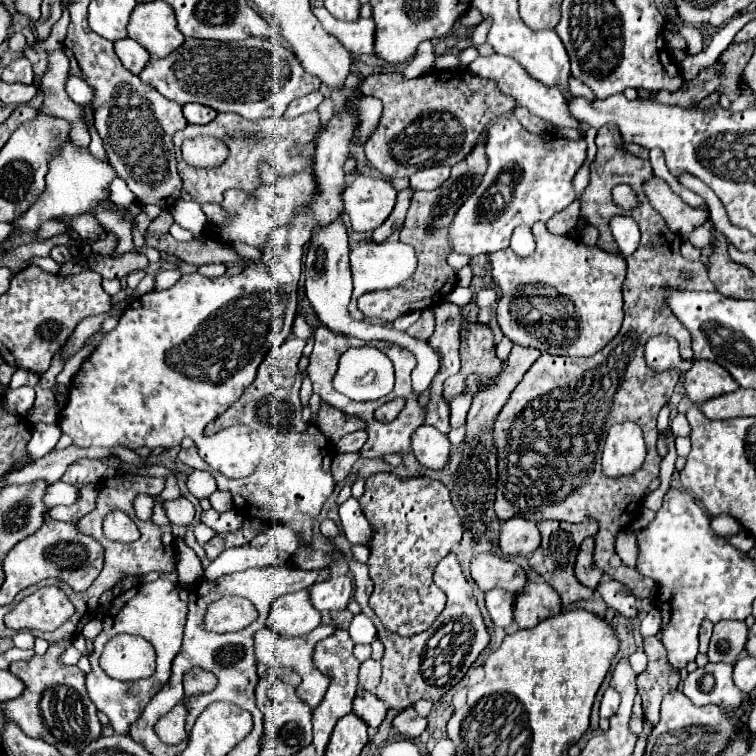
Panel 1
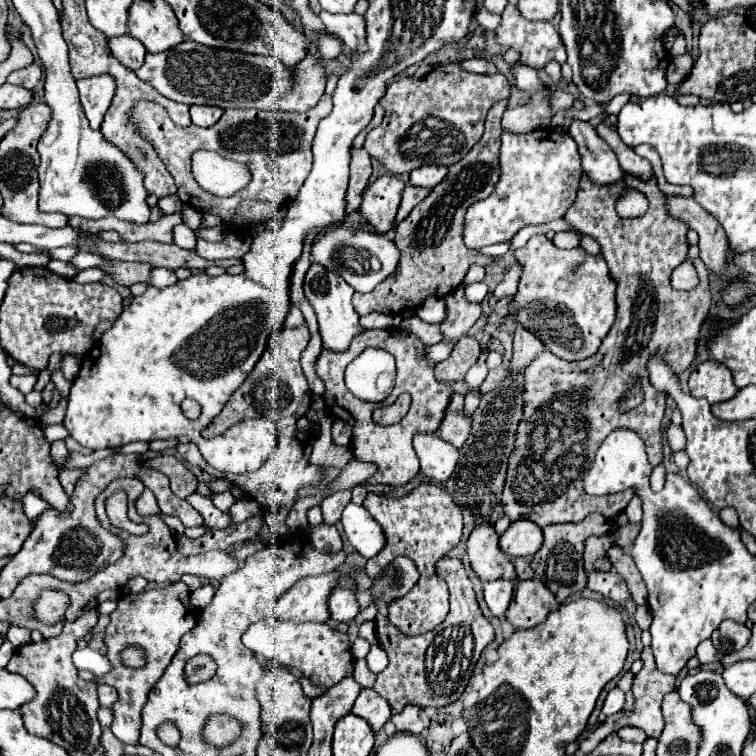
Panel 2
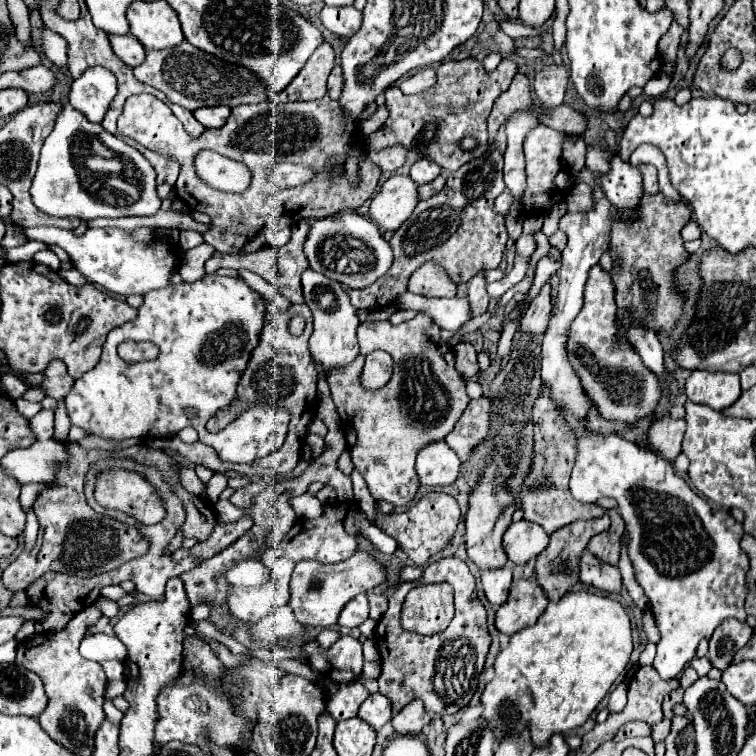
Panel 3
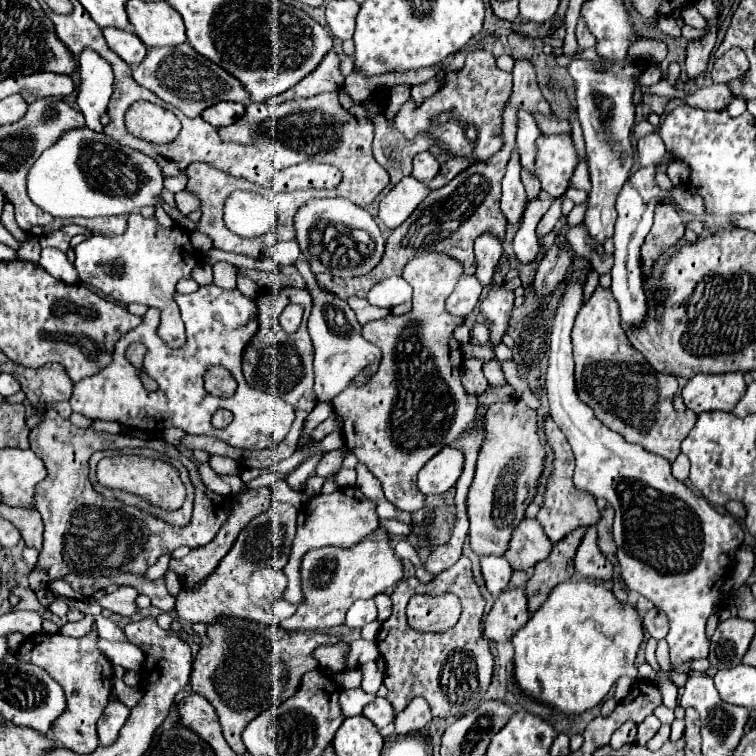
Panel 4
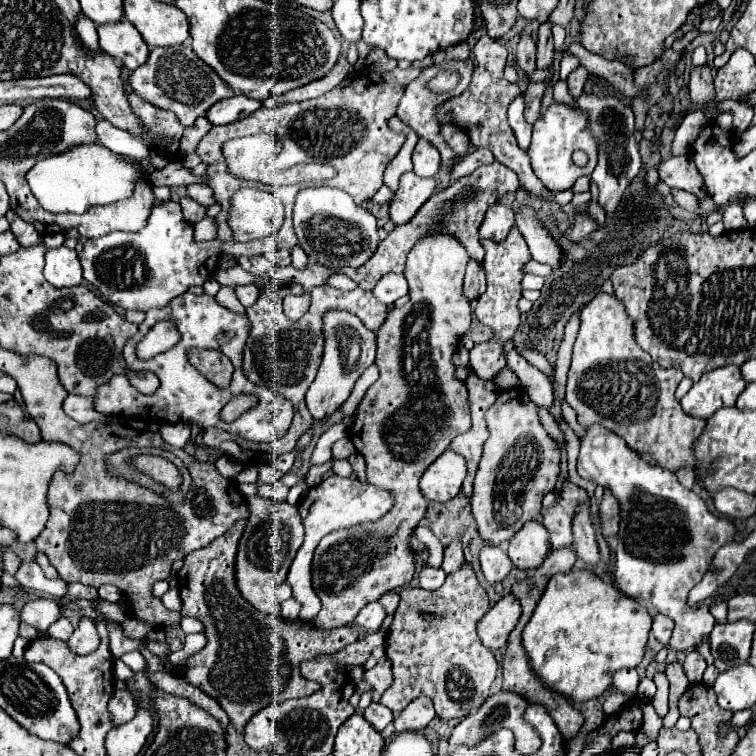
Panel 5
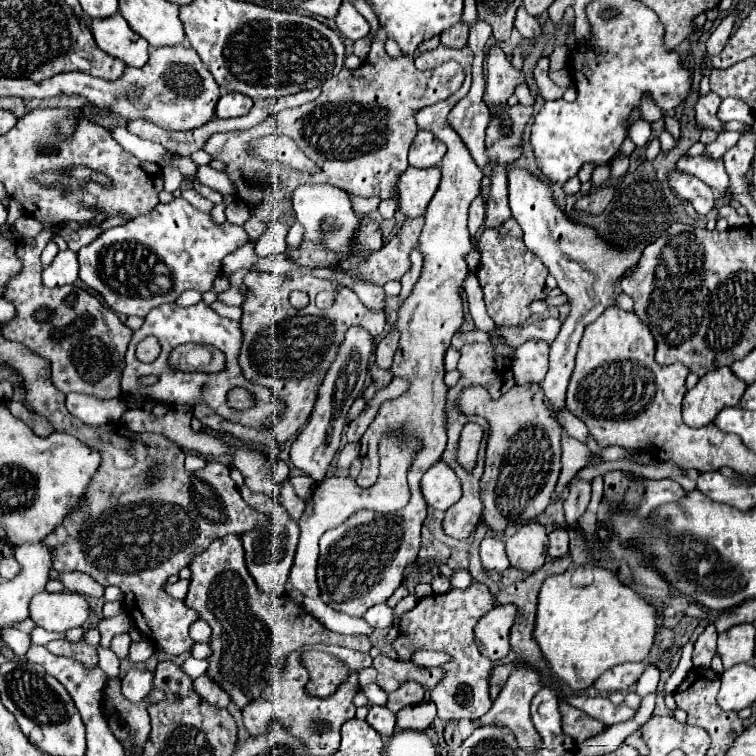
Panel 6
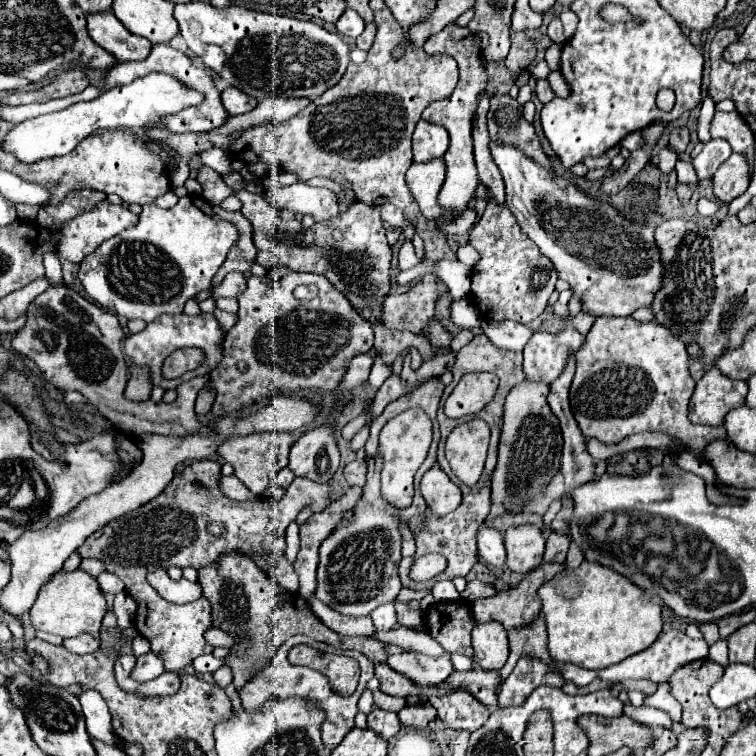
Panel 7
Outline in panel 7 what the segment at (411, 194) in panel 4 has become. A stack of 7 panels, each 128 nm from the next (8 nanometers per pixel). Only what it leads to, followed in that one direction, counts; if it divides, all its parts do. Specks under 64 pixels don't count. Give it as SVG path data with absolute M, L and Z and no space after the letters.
M442 158L426 162L426 164L412 164L406 172L406 184L420 206L420 212L428 220L436 220L442 208L436 202L438 190L446 176L446 164Z

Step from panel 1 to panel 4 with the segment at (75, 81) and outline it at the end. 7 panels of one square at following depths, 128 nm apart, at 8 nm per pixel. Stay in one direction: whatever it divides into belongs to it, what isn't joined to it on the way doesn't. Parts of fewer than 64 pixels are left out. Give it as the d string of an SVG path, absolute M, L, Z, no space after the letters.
M84 50L78 58L78 64L80 84L76 104L86 120L86 126L96 132L102 132L100 116L106 112L114 92L112 66L92 50Z

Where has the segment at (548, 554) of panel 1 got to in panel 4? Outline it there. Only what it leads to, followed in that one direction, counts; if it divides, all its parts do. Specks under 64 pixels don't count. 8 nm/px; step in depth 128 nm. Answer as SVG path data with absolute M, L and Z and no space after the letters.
M576 528L564 540L556 542L550 556L536 564L536 570L532 578L526 584L528 594L528 610L536 612L548 598L548 594L562 582L570 580L574 576L574 554L580 546L580 540L584 538L586 528Z

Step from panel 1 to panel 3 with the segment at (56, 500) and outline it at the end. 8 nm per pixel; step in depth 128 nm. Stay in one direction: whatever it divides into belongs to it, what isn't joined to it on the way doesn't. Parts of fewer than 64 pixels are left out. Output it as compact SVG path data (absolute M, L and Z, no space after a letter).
M30 508L26 512L26 530L24 530L24 540L26 540L26 550L32 548L34 540L36 540L36 534L38 534L38 520L36 520L36 514L34 510Z

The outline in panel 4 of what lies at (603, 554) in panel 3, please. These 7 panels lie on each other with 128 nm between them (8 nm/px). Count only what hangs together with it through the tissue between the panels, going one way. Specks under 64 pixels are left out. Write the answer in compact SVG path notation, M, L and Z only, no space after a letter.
M608 506L602 512L602 520L598 522L598 548L604 556L616 554L616 544L612 540L612 520L614 520L614 512L612 512L612 506Z

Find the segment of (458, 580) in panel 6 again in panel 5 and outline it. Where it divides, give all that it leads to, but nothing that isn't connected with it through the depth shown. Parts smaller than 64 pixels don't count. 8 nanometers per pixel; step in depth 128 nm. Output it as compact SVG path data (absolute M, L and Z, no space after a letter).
M456 536L450 540L450 544L444 546L444 560L442 560L442 570L446 574L456 572L464 564L464 552L462 552L462 538Z

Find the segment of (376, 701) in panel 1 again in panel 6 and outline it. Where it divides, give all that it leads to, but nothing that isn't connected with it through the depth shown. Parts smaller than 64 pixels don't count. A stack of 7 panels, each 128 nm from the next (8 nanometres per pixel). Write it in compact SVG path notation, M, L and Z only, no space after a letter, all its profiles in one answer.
M370 706L370 712L366 716L366 722L380 732L382 736L392 736L394 734L394 724L396 716L386 708L386 706Z

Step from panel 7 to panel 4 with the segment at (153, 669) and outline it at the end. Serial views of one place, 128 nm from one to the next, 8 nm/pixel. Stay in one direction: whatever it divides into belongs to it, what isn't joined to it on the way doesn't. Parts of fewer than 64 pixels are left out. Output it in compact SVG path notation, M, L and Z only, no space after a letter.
M110 702L106 706L104 714L100 716L100 724L96 728L96 732L100 736L100 746L108 746L116 740L116 736L118 736L120 728L124 726L128 714L130 714L130 710L120 702Z

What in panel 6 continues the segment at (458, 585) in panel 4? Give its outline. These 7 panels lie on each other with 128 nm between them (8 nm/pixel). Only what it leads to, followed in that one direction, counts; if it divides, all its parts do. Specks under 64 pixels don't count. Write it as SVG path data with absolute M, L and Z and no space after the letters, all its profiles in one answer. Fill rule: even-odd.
M472 580L472 584L464 590L450 588L444 594L420 598L418 604L400 618L400 636L392 642L400 662L412 660L416 650L440 650L450 656L450 660L442 664L444 678L432 688L432 702L438 706L438 718L442 720L474 720L484 716L492 704L488 682L494 664L480 654L474 640L474 626L486 612L490 612L492 606L494 596L490 590L484 584ZM414 680L404 682L404 684L400 684L398 690L394 690L394 692L388 694L388 704L386 704L386 708L396 714L396 712L400 712L404 706L418 704L418 702L422 702L422 690L424 690L422 684L416 684Z

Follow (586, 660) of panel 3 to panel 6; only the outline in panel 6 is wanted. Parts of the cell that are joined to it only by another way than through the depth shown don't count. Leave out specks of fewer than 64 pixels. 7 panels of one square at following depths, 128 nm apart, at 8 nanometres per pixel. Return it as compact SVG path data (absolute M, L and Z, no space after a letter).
M593 564L584 567L590 568L593 574L593 582L590 586L584 586L584 588L578 588L578 586L572 586L572 584L570 584L570 572L556 574L556 576L550 576L548 580L544 580L544 584L542 584L542 588L540 588L540 596L538 596L538 614L536 614L534 634L532 634L534 640L536 640L536 644L538 644L540 650L542 650L544 660L546 660L548 666L552 668L552 672L554 672L562 682L566 682L574 692L580 692L580 690L592 686L594 680L598 680L608 668L612 668L612 666L616 666L616 664L624 664L624 662L640 662L640 660L644 660L644 658L648 656L648 652L650 652L650 646L652 646L654 634L656 634L656 610L654 610L654 606L650 606L648 602L644 602L632 588L624 586L610 570L606 570L606 568L594 568L599 566Z

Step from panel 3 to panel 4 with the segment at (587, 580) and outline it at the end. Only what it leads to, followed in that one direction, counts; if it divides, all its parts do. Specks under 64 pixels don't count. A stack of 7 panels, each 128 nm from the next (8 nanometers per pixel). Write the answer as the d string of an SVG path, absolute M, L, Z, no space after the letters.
M590 526L586 530L586 536L584 536L584 540L576 552L574 566L584 578L612 580L612 576L614 576L612 562L596 546L596 526Z

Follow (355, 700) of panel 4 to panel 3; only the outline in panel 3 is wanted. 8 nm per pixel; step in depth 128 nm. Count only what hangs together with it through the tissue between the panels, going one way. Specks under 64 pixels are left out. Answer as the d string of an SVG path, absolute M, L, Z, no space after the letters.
M358 680L348 682L348 684L340 684L340 690L328 698L328 712L336 720L352 718L358 714L360 702L366 696L370 696L370 692L366 692Z

